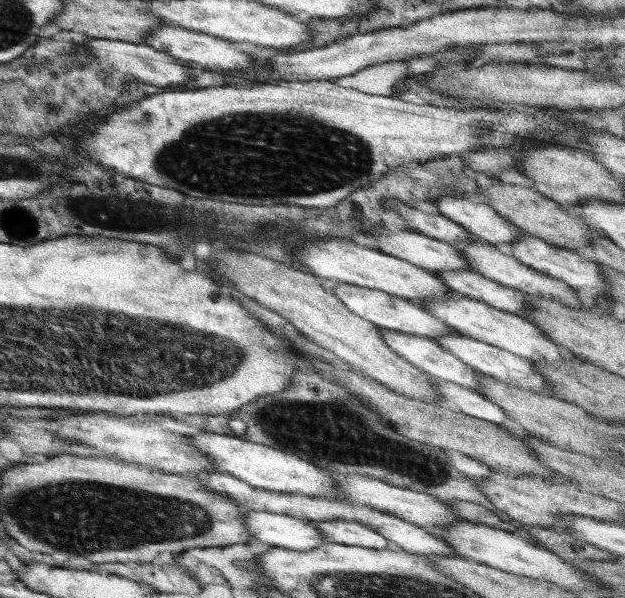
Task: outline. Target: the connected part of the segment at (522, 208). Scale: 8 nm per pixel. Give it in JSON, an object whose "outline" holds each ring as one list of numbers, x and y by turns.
{"outline":[[501,184,501,186,494,185,483,190,478,189,478,192,487,196,487,205,493,207,501,216,509,219,512,224,521,228,526,234,535,236,549,244,575,250,589,246,589,242,593,240,594,236,599,236,589,229,581,217,571,218,564,205,551,200,551,198,546,198,535,189,513,186,513,184]]}

